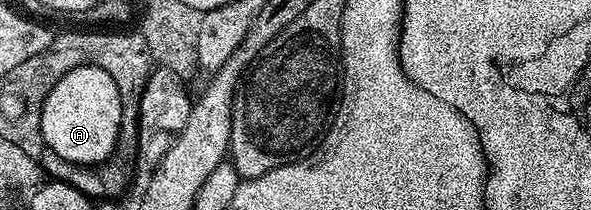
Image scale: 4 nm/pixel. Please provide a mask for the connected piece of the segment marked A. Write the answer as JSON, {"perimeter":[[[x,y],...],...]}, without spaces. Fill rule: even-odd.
{"perimeter":[[[75,67],[57,81],[44,100],[40,132],[44,147],[79,165],[96,167],[110,158],[121,128],[121,97],[112,77],[101,68]]]}

